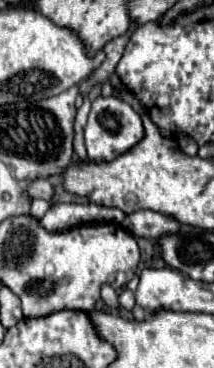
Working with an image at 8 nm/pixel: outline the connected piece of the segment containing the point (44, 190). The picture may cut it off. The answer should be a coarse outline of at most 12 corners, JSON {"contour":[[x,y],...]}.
{"contour":[[47,178],[33,180],[27,188],[29,200],[51,202],[53,184]]}

